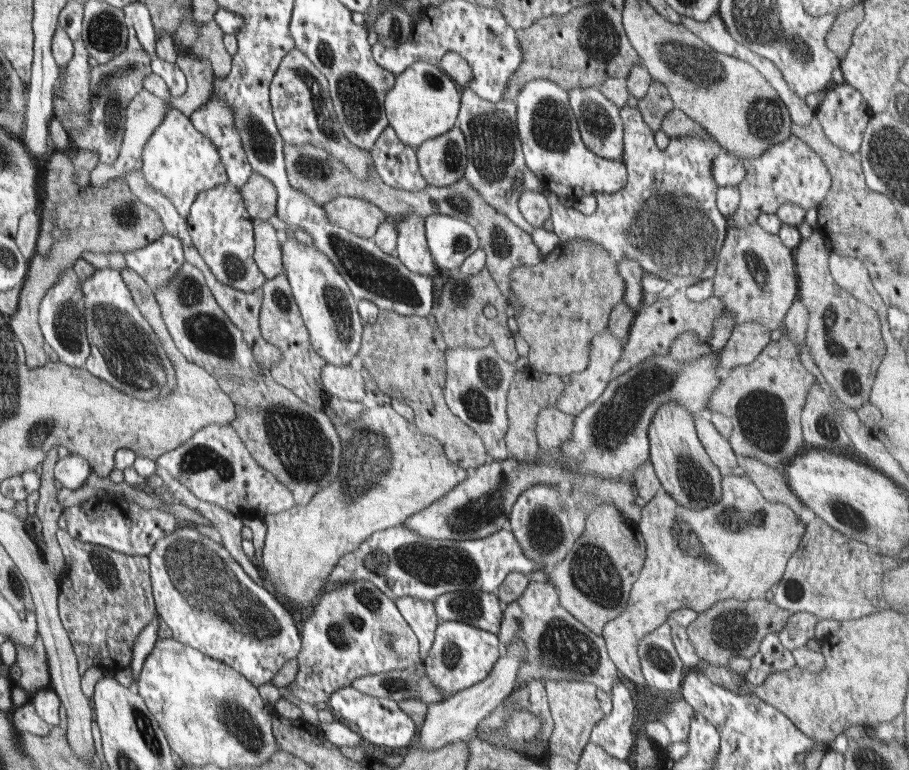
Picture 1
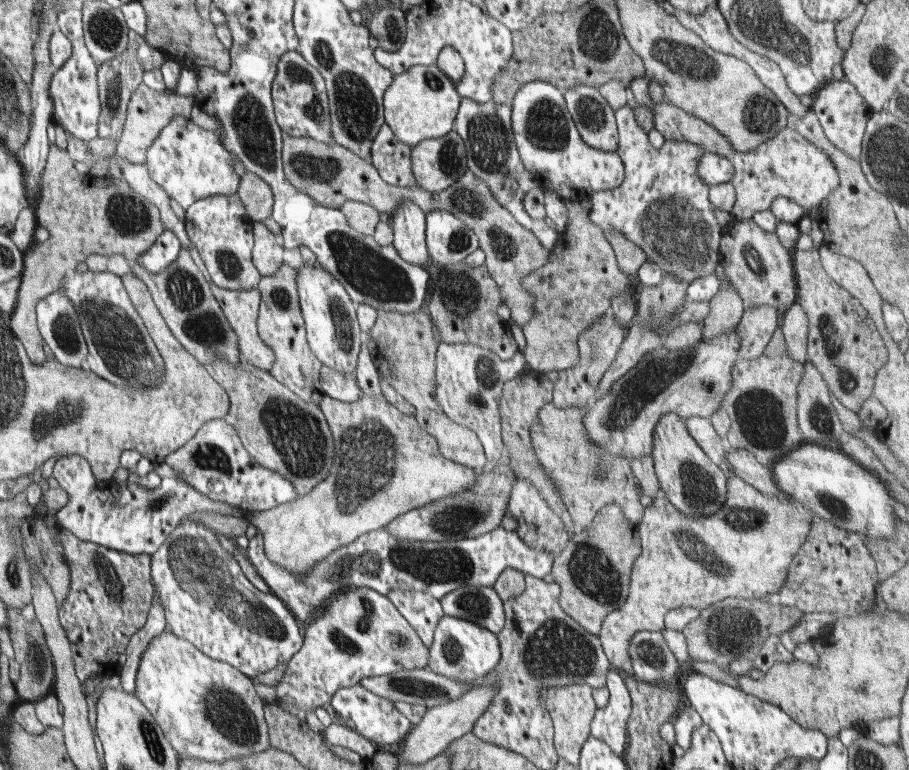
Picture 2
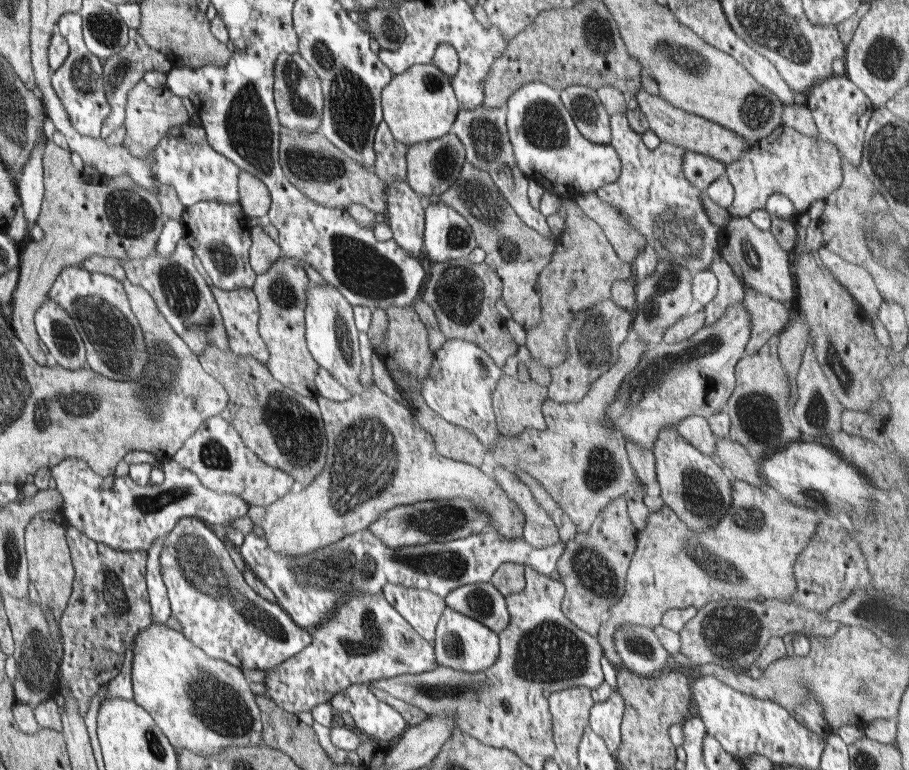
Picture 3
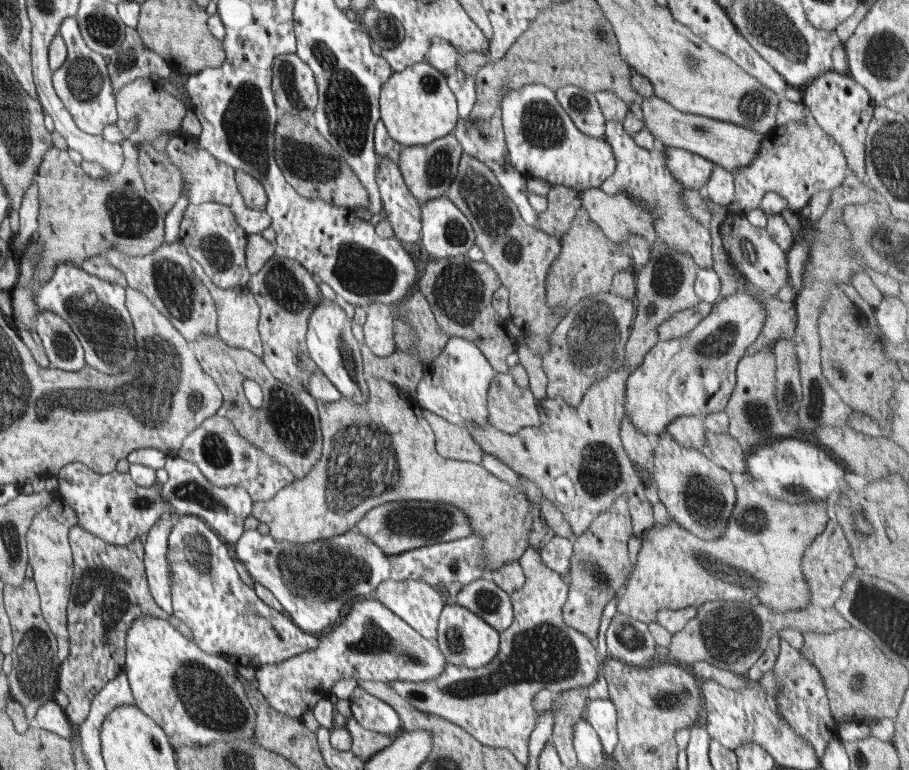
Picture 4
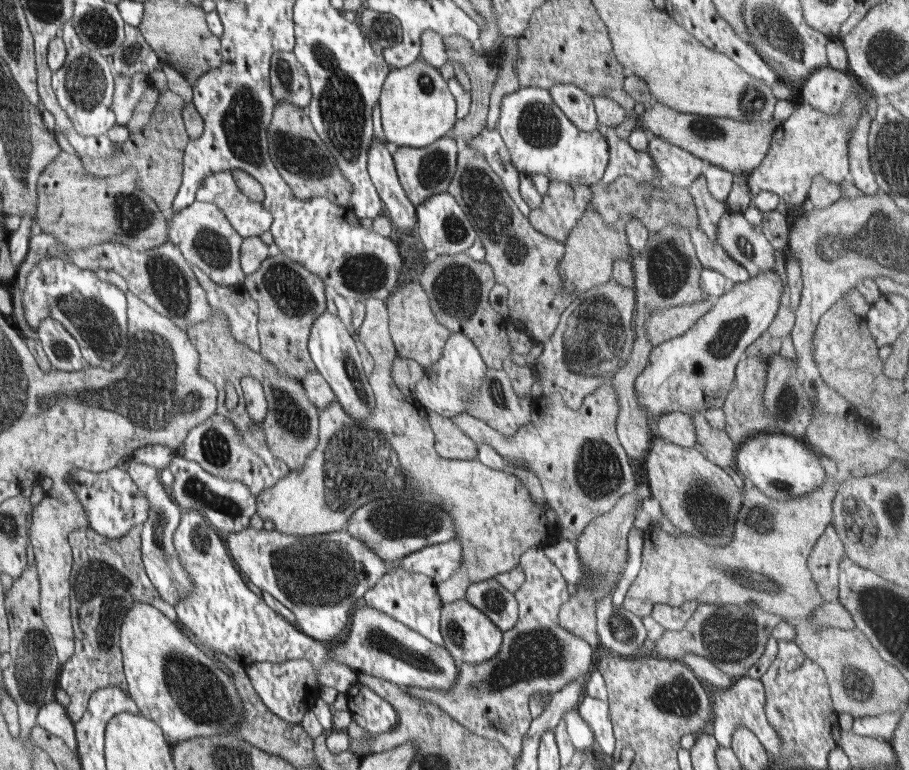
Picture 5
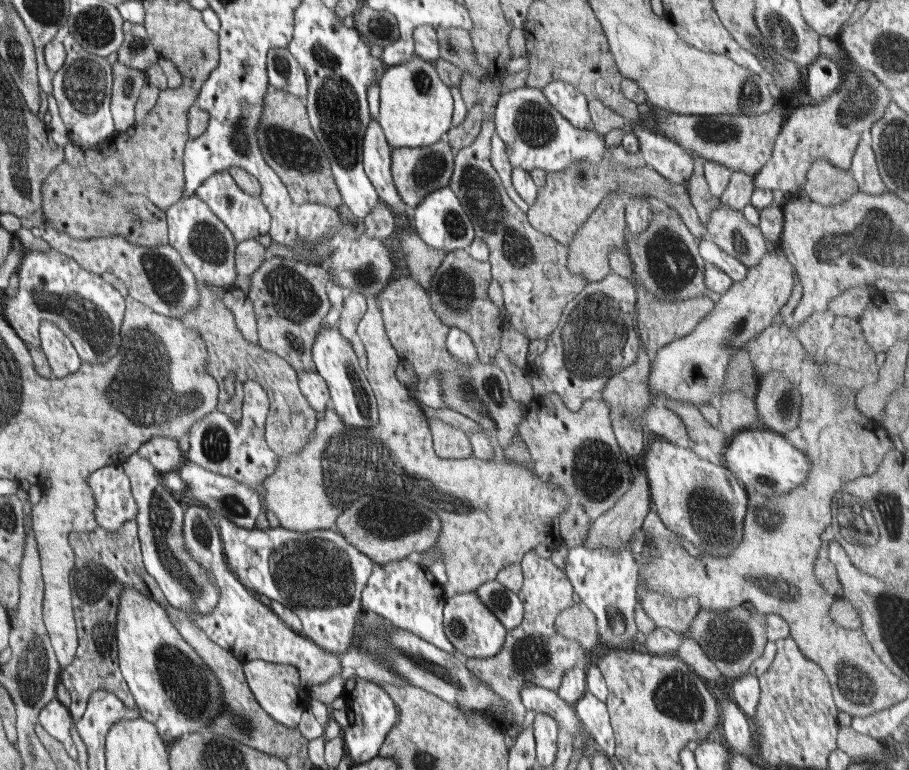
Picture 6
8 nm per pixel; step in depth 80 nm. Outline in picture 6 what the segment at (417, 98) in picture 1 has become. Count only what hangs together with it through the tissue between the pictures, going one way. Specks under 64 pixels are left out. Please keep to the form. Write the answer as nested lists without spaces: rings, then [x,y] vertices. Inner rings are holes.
[[[413,55],[404,64],[386,66],[383,77],[379,79],[377,122],[383,128],[385,139],[392,149],[420,148],[446,138],[446,134],[451,130],[451,124],[453,124],[453,110],[454,101],[451,89],[442,82],[434,64],[417,55]]]

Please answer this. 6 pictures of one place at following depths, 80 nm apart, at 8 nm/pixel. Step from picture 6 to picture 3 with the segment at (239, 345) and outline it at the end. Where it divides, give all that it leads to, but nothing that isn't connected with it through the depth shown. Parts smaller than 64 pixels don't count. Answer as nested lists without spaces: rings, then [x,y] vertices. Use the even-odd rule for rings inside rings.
[[[208,345],[204,349],[204,354],[198,358],[203,369],[210,373],[229,394],[229,403],[220,414],[224,420],[239,432],[243,443],[256,453],[260,460],[268,466],[288,473],[297,487],[306,489],[327,465],[328,437],[316,397],[302,396],[284,386],[271,375],[266,365],[253,356],[238,356],[230,351],[220,351],[214,345]]]

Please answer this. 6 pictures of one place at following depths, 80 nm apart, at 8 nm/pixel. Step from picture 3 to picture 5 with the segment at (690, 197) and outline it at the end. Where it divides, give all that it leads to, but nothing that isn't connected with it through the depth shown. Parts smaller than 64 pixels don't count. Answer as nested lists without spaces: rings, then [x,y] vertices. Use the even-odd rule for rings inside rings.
[[[616,127],[604,128],[604,135],[609,144],[610,158],[603,174],[603,183],[612,184],[621,176],[633,179],[649,186],[662,177],[648,151],[639,151],[616,133]],[[701,229],[690,232],[692,245],[696,250],[696,256],[702,267],[716,270],[726,279],[734,281],[734,283],[744,283],[748,281],[748,271],[740,267],[736,261],[728,256],[718,244],[710,241],[710,238],[704,234]]]

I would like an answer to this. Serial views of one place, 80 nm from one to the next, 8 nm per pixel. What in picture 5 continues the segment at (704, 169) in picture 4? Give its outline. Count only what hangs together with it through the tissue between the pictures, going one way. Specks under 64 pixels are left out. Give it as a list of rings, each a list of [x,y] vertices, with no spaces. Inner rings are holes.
[[[650,134],[650,138],[646,151],[652,155],[656,168],[667,181],[686,188],[703,175],[707,162],[659,136]]]

